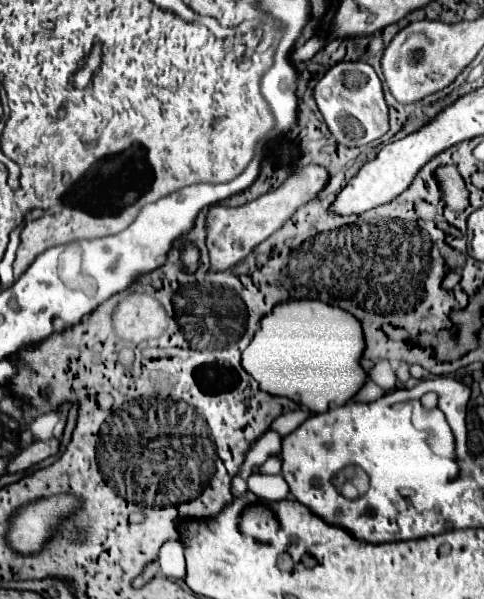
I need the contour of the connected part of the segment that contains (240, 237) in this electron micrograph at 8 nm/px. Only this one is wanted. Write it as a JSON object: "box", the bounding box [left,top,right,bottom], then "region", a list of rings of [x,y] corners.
{"box":[207,164,329,270],"region":[[[307,164],[303,168],[295,168],[291,176],[275,190],[259,196],[253,202],[247,202],[239,208],[213,206],[207,214],[207,248],[211,256],[213,270],[227,270],[239,260],[243,260],[257,244],[277,232],[303,204],[317,198],[317,194],[327,186],[329,172],[323,166]]]}

